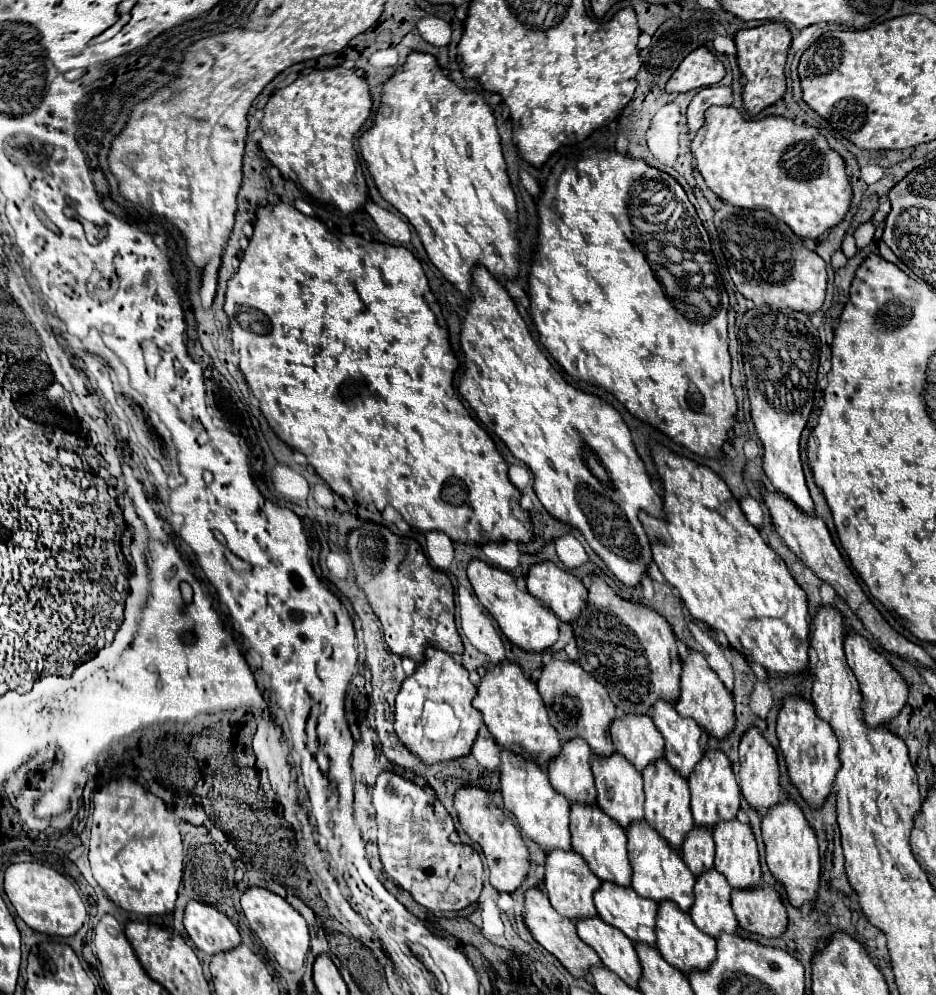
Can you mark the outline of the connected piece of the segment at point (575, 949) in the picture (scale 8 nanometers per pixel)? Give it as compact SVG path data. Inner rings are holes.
M530 889L526 891L526 901L524 901L524 923L532 937L548 951L552 953L574 977L586 977L590 973L590 967L600 967L600 957L596 955L594 949L590 949L576 933L576 927L570 919L556 915L554 907L548 903L548 897L540 889Z

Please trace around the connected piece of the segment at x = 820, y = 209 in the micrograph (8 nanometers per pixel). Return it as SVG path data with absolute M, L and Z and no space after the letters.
M710 107L706 111L706 123L692 139L692 155L708 189L712 189L724 203L742 209L766 209L802 239L818 241L828 229L840 225L850 209L852 187L846 175L844 159L830 149L826 139L814 127L798 127L784 117L746 121L734 107Z

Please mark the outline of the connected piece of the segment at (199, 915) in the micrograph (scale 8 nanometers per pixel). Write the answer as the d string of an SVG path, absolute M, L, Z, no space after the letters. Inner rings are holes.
M190 901L184 909L184 927L194 945L208 953L230 951L240 945L240 933L232 921L212 905Z

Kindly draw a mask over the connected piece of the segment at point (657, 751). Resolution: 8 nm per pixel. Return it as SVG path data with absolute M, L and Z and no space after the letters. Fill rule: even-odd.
M626 715L610 725L614 751L626 757L638 773L664 757L664 739L648 715Z

